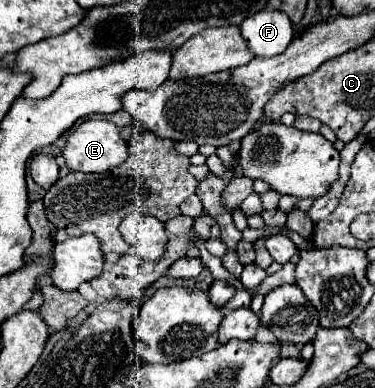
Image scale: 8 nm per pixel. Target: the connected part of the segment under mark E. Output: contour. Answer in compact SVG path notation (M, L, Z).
M90 118L82 122L70 136L62 150L62 156L66 160L66 166L72 172L106 172L116 166L120 166L128 158L128 144L120 138L118 126L114 126L108 120Z

